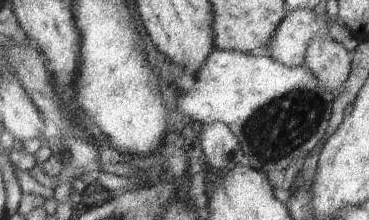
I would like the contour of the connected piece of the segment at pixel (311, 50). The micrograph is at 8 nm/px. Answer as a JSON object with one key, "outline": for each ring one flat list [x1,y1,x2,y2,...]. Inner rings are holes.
{"outline":[[321,33,309,41,305,53,305,63,329,89,342,91,353,69,353,52,331,37,331,33]]}

